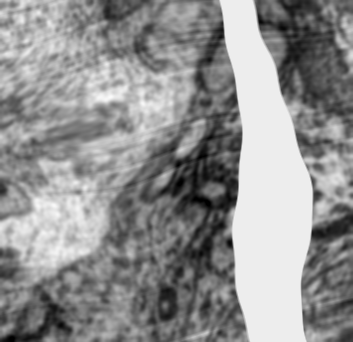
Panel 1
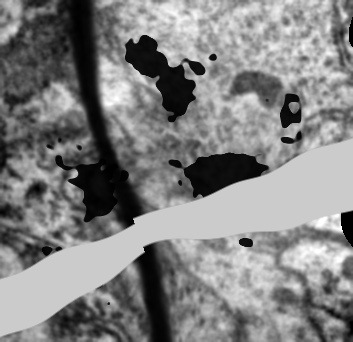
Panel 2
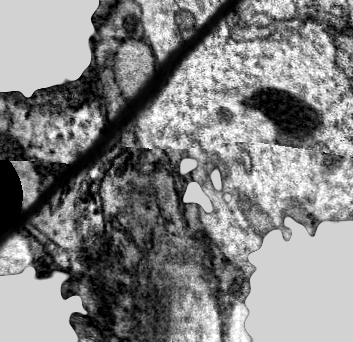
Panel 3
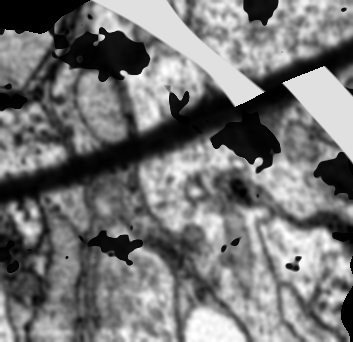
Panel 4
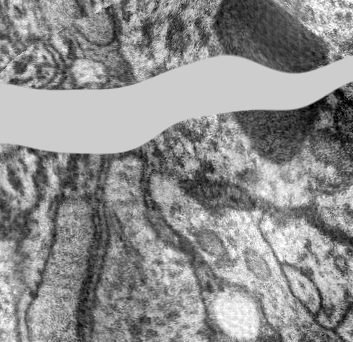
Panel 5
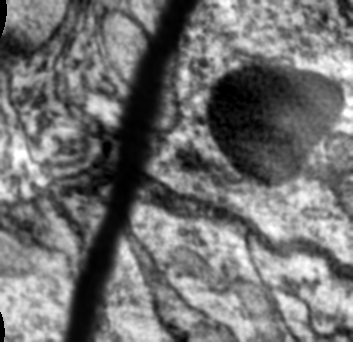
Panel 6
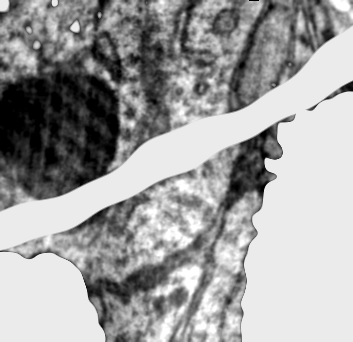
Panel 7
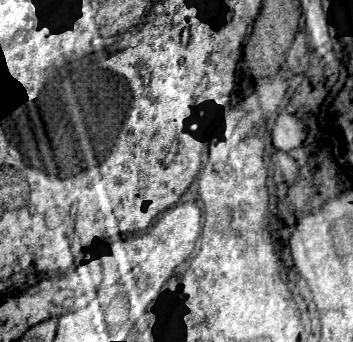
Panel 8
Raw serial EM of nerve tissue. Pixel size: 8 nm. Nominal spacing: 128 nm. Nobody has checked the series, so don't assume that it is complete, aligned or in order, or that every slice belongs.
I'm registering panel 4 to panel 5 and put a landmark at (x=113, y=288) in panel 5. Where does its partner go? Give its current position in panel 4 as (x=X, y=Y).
(x=100, y=288)

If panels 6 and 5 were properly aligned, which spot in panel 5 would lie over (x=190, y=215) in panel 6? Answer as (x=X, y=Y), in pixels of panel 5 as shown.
(x=215, y=210)

